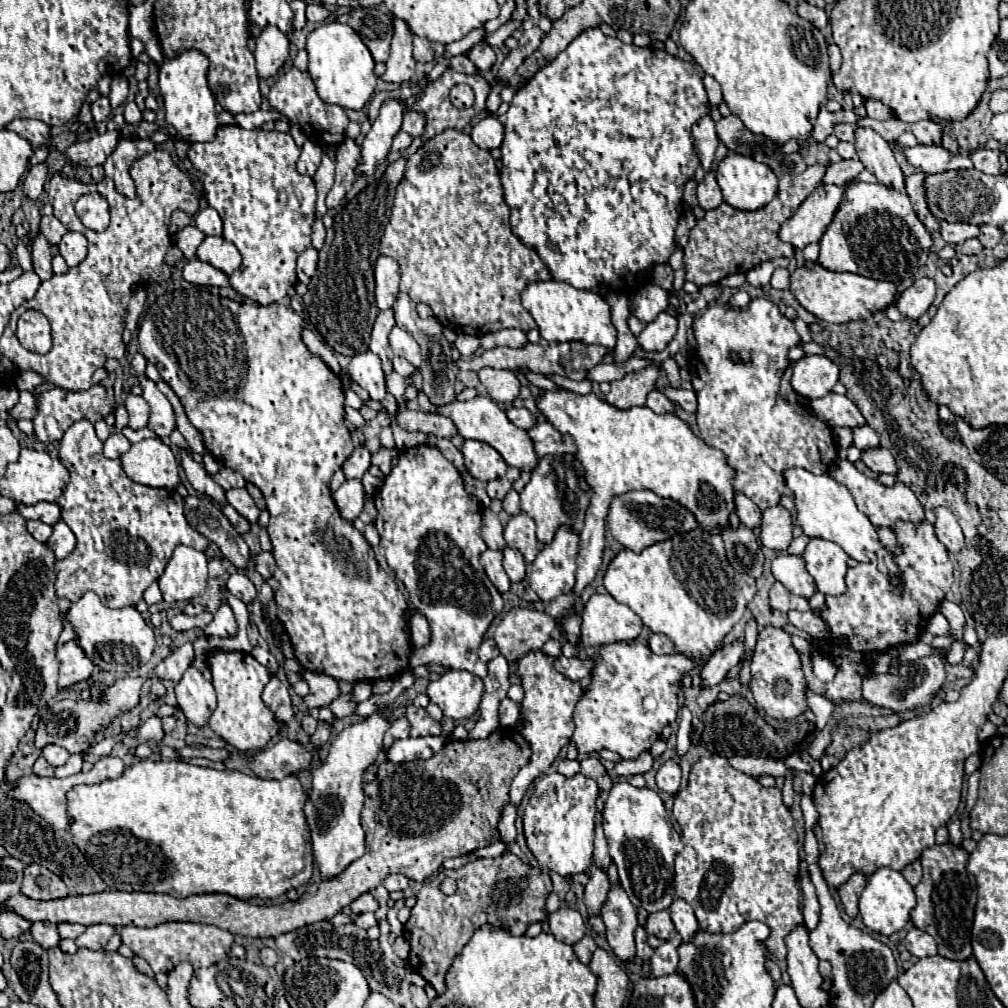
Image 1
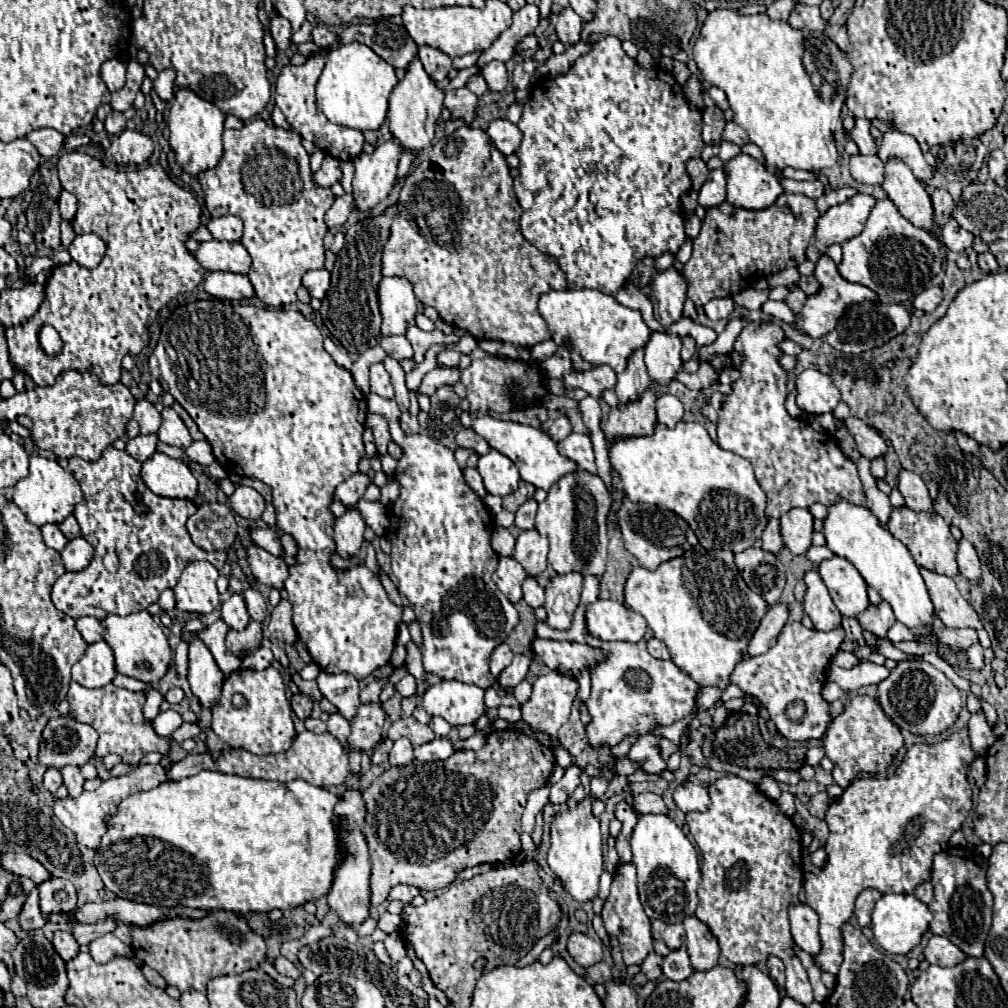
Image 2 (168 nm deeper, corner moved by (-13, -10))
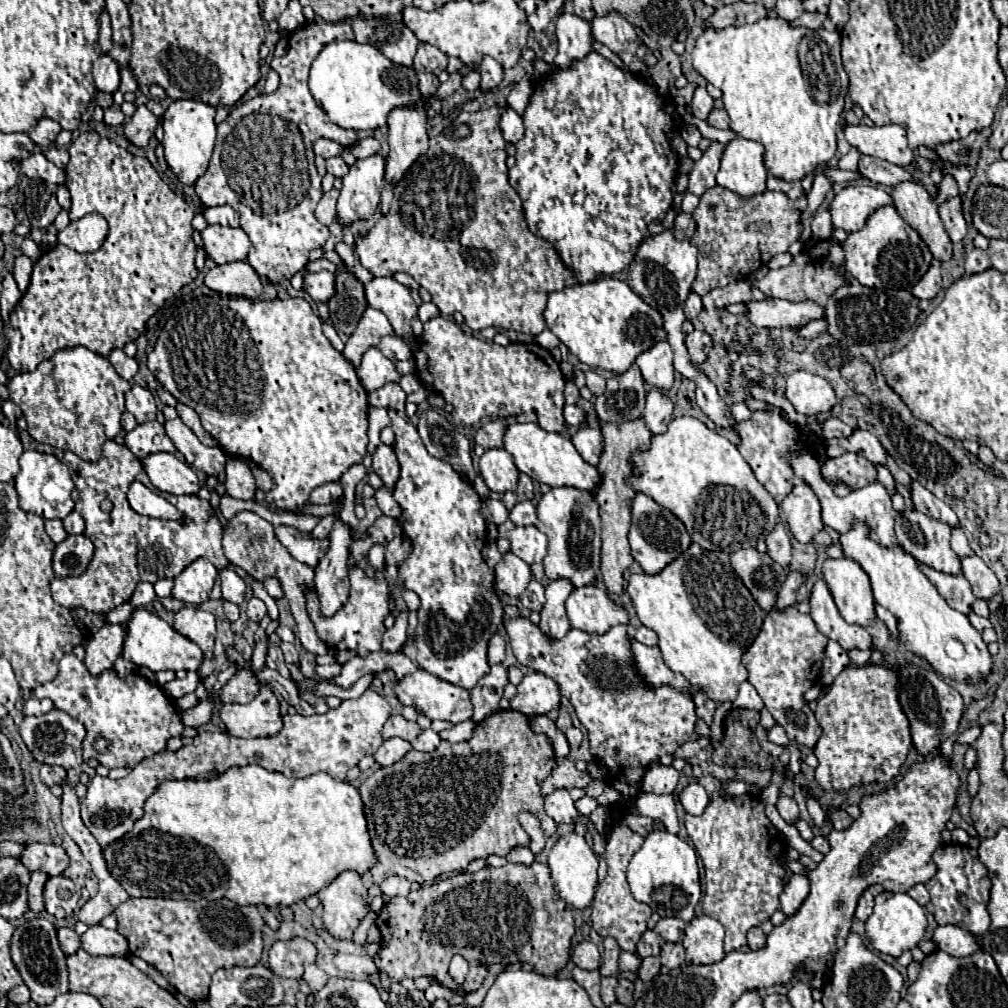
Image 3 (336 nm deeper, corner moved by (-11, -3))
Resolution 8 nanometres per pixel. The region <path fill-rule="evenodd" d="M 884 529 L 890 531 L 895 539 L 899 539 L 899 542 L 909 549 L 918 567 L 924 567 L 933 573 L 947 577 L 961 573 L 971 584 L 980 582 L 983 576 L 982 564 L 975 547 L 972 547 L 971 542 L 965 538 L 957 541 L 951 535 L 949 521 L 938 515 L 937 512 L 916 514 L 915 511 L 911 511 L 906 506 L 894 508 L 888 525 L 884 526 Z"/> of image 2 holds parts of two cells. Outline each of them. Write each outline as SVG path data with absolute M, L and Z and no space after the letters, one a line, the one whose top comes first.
M908 507L894 508L884 529L890 531L895 539L899 539L911 552L911 556L918 567L953 577L959 573L956 560L958 541L951 535L950 524L937 512L926 512L926 514L916 514Z
M965 538L958 541L956 560L959 573L971 584L978 584L983 576L982 564L975 547L972 547L971 542Z

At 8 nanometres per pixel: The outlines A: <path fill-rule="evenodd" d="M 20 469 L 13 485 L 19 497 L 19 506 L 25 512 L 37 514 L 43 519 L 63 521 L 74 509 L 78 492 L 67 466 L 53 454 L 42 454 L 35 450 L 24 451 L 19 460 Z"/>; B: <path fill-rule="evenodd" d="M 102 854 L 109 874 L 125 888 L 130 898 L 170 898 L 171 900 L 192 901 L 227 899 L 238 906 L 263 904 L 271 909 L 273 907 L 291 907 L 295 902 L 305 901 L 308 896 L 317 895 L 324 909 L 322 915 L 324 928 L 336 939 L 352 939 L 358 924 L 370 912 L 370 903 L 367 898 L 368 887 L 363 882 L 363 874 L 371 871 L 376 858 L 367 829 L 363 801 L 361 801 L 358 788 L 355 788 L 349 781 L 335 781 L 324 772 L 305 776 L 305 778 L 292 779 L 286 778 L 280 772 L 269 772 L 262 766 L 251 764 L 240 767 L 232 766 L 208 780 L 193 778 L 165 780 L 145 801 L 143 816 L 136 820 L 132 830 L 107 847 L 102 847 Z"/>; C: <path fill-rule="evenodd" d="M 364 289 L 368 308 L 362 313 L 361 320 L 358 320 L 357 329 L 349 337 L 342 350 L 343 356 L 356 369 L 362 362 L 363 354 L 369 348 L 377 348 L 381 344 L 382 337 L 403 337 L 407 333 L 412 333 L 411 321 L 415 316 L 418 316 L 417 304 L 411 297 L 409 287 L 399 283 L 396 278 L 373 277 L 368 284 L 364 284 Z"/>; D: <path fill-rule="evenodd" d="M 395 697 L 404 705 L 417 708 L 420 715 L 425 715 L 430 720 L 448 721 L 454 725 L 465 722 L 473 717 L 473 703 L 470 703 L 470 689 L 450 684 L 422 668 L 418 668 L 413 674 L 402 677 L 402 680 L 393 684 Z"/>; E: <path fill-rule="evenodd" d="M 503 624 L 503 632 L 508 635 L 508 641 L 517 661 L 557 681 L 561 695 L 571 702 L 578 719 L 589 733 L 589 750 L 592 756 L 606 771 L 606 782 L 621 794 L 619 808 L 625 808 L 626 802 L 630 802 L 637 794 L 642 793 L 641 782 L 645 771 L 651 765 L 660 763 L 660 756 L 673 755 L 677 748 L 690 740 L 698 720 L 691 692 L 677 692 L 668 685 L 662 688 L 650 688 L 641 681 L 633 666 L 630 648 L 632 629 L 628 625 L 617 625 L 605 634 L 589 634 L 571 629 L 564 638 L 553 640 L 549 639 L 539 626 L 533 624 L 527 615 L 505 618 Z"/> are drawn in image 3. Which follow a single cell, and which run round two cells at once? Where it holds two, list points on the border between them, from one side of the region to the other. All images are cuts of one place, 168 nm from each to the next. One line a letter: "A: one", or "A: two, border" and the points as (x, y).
A: one
B: two, border (362, 875), (353, 869), (342, 871), (315, 894)
C: two, border (368, 307), (378, 309), (384, 315), (396, 335)
D: one
E: one

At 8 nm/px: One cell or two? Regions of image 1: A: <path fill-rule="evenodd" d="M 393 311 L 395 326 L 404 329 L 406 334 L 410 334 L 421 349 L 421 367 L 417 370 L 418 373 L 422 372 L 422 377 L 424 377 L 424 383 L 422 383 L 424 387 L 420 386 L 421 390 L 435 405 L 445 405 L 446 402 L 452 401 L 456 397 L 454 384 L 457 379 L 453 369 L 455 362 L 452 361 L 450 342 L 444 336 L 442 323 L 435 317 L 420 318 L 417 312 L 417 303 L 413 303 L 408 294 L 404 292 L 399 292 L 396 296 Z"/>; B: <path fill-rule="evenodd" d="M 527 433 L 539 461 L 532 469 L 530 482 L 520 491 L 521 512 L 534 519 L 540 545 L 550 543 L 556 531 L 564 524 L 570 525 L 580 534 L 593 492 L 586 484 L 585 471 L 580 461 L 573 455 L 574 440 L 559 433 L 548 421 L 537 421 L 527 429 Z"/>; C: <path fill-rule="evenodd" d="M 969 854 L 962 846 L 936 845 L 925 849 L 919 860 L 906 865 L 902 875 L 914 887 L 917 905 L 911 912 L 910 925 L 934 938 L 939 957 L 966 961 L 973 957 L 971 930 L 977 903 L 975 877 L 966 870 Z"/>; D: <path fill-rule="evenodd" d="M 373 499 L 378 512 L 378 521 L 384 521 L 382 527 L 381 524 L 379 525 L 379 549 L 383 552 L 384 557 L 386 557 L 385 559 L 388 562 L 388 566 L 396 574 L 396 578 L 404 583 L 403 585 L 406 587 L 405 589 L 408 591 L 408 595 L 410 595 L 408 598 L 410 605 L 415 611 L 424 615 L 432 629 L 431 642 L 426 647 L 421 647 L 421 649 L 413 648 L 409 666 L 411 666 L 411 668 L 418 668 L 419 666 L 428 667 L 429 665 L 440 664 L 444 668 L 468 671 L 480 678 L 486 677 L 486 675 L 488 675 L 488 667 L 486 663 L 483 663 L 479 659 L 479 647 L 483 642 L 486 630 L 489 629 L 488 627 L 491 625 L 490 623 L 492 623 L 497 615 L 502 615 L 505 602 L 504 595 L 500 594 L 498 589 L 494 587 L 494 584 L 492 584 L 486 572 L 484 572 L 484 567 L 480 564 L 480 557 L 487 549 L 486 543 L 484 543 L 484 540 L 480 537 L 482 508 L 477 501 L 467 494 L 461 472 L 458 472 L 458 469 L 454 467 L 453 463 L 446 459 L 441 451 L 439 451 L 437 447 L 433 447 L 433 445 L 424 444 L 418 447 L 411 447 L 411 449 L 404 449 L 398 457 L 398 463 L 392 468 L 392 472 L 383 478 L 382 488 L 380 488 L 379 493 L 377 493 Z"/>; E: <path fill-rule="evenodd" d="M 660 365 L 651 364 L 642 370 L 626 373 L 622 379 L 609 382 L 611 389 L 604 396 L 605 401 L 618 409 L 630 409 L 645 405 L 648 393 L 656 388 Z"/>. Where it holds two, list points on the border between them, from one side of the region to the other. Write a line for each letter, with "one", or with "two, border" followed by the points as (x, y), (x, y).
A: one
B: two, border (572, 454), (548, 453), (539, 460)
C: two, border (919, 860), (922, 875), (915, 887)
D: one
E: one

